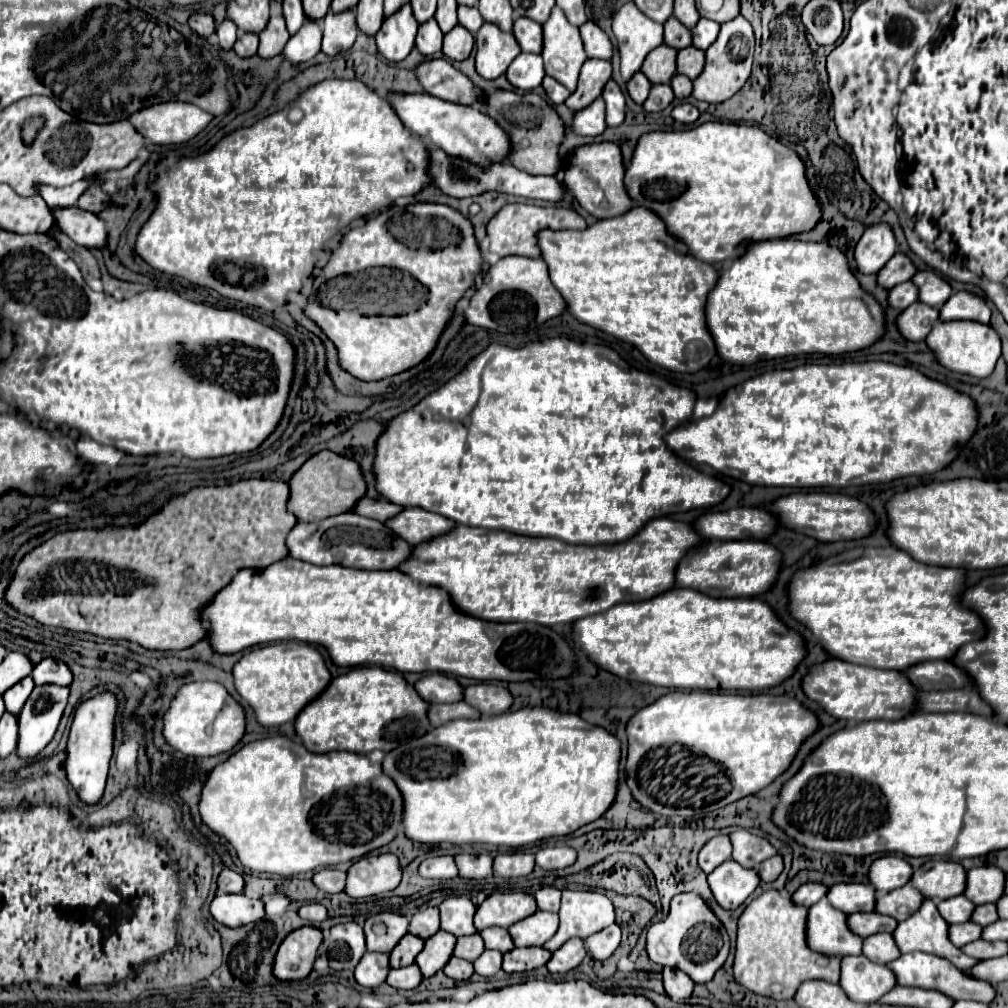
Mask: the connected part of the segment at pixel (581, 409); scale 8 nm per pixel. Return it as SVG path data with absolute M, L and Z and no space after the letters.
M546 338L540 342L526 344L522 348L490 344L484 352L472 356L454 378L450 378L438 390L430 392L414 408L404 410L396 418L386 422L382 434L376 438L376 448L374 448L372 472L376 476L376 492L388 502L394 502L402 508L416 506L464 526L486 528L486 530L506 530L506 532L522 534L530 538L550 536L570 544L622 542L622 538L630 538L630 534L636 534L650 518L668 516L678 510L686 512L692 508L708 508L708 506L720 504L728 496L730 486L726 482L698 472L694 466L690 466L688 462L682 462L682 458L670 454L670 450L662 446L662 434L666 434L666 430L672 430L674 426L680 426L682 422L688 422L692 418L694 402L696 402L696 396L690 390L672 386L670 382L658 376L652 376L646 372L642 374L640 370L634 370L630 366L626 368L626 362L608 346L578 344L568 338Z

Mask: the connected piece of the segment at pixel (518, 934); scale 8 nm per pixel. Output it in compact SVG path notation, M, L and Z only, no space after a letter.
M542 910L534 912L532 916L508 928L516 948L542 946L546 940L550 940L556 934L556 930L558 930L558 914L542 912Z

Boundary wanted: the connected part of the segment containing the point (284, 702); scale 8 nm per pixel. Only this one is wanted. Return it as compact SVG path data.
M278 642L252 648L234 664L232 676L234 688L254 710L254 716L262 726L280 726L292 722L302 706L312 702L330 682L330 672L320 652L304 642Z

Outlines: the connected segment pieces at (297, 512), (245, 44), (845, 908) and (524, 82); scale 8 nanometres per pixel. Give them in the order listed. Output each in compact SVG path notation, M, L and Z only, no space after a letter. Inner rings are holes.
M322 450L310 456L288 480L290 496L286 508L298 518L298 522L318 522L342 512L350 512L358 498L362 498L366 484L360 476L360 468L354 460L338 456L330 450Z
M244 32L244 34L240 34L238 36L238 40L236 40L236 44L234 44L234 52L238 54L238 56L252 56L252 54L256 54L256 50L258 50L258 34L252 34L252 32Z
M834 884L826 892L826 900L840 912L872 912L876 892L868 884Z
M522 52L512 60L512 64L506 70L506 78L510 80L510 84L520 90L532 90L532 88L540 86L544 76L546 76L546 72L544 72L540 54Z

